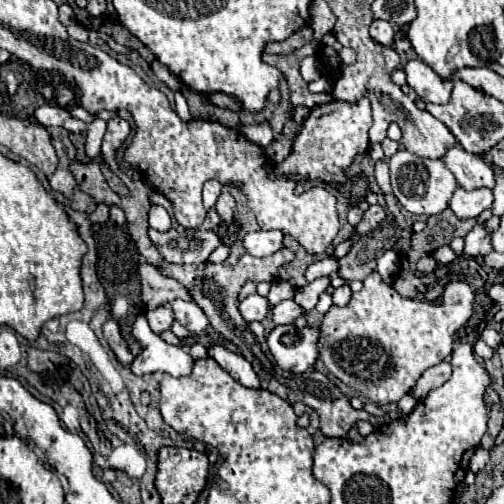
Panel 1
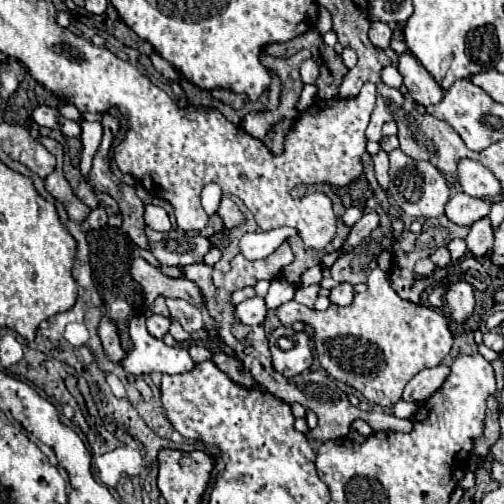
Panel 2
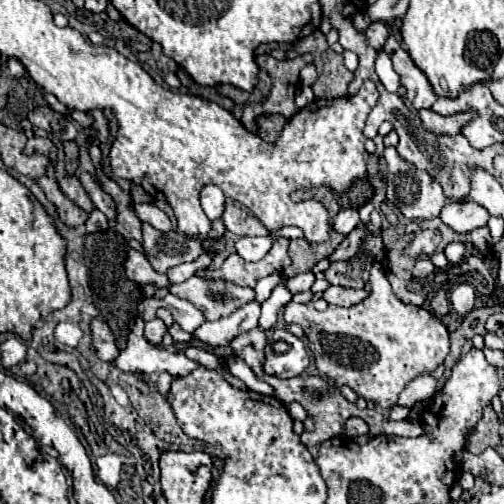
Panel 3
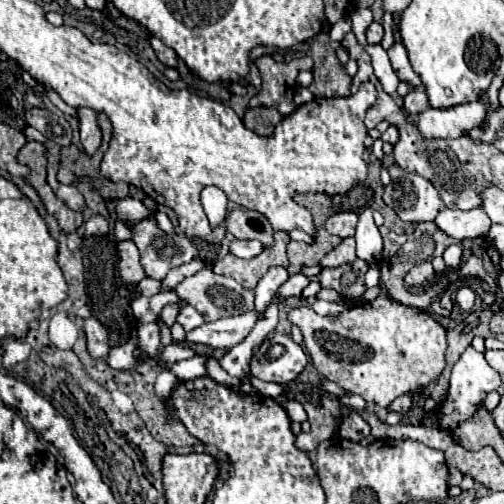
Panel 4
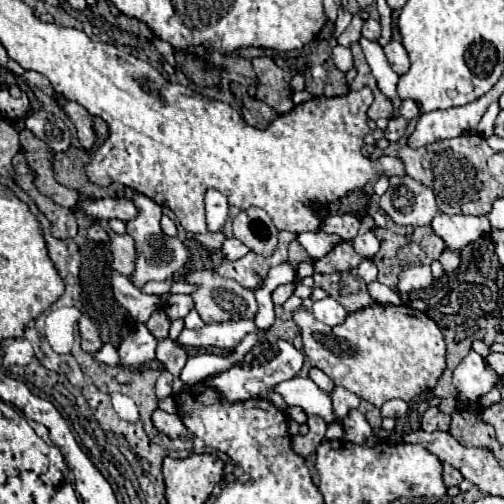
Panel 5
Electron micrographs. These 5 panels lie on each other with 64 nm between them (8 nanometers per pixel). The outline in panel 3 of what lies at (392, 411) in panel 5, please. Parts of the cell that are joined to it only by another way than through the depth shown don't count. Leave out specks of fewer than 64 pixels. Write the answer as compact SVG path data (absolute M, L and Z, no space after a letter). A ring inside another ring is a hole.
M432 374L428 376L418 376L416 380L412 380L402 394L398 396L398 406L406 406L410 408L414 402L422 402L422 400L430 400L436 392L436 380Z

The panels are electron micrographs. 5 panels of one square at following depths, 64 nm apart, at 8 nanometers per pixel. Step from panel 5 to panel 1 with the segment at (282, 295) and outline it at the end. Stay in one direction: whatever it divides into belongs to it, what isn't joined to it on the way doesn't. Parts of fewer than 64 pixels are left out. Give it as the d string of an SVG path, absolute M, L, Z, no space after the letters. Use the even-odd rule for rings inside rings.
M326 256L324 260L318 260L314 264L310 264L308 270L306 270L306 280L308 282L314 282L316 278L334 274L336 272L336 264L338 264L338 260L336 258L330 258L330 256Z

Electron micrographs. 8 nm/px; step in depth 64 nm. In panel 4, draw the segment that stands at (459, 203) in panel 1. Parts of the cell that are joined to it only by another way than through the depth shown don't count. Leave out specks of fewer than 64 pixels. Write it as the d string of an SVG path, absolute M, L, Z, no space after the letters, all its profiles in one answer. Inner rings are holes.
M444 208L434 218L434 224L450 238L462 242L462 240L474 240L478 236L486 236L492 222L488 220L488 216L484 216L482 208L468 210L468 212Z

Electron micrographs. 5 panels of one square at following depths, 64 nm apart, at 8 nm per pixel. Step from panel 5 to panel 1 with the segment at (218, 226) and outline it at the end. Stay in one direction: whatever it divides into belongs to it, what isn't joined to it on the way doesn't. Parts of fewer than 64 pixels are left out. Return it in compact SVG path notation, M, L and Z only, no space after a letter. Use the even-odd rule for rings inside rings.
M208 180L208 182L204 184L202 200L204 200L204 208L206 208L206 210L214 208L214 204L216 204L220 192L222 192L222 184L220 184L220 182L216 182L216 180Z

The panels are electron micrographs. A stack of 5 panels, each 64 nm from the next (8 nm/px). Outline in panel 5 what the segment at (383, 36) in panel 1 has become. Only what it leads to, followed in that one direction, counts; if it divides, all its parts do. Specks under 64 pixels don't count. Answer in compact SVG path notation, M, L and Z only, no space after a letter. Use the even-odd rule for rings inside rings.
M368 18L364 22L364 28L362 28L362 36L368 38L368 40L378 40L380 38L380 22Z

